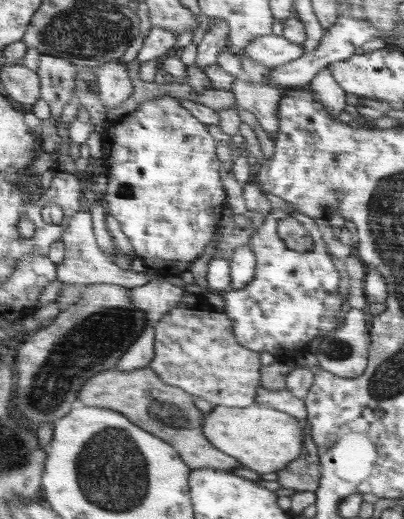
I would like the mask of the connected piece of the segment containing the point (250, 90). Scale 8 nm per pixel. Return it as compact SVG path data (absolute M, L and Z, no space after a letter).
M240 77L233 82L230 90L235 95L235 102L241 108L249 110L267 132L267 136L275 138L279 132L279 100L282 96L276 85L255 84Z

